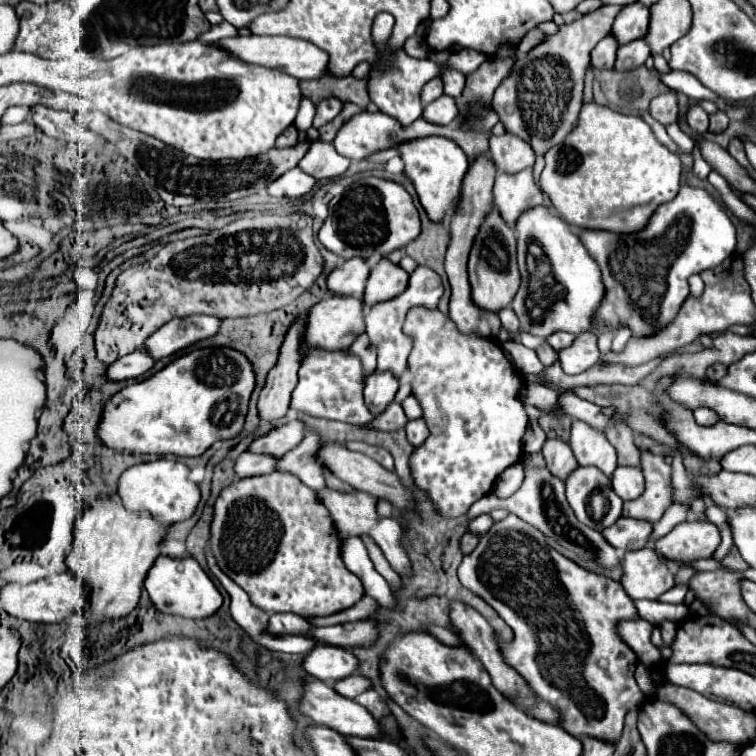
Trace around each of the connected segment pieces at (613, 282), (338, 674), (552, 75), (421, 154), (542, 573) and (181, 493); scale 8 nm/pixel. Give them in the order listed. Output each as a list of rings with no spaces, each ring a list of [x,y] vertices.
[[[684,184],[676,198],[662,204],[646,230],[620,236],[584,230],[580,234],[588,254],[598,262],[606,286],[606,298],[596,322],[604,328],[630,326],[634,336],[654,334],[678,312],[678,304],[690,294],[688,276],[720,266],[736,250],[736,228],[724,204],[704,188]]]
[[[316,644],[312,652],[304,658],[302,668],[318,680],[336,682],[346,676],[352,676],[358,668],[358,660],[354,660],[354,654],[348,654],[348,650],[344,648]]]
[[[602,6],[572,24],[560,26],[558,34],[548,36],[546,42],[526,56],[520,56],[510,78],[498,86],[492,106],[504,124],[504,130],[526,140],[536,156],[546,154],[574,130],[582,108],[584,74],[590,64],[590,52],[606,34],[610,34],[612,22],[620,10],[622,6]]]
[[[430,136],[430,138],[418,138],[418,142],[406,142],[400,148],[406,176],[414,182],[414,188],[418,192],[420,204],[424,206],[430,222],[442,222],[448,210],[456,210],[460,200],[460,182],[468,170],[468,158],[462,152],[462,148],[444,138],[444,136]]]
[[[508,514],[480,538],[472,554],[464,556],[458,568],[458,580],[464,588],[486,600],[514,630],[514,638],[510,642],[498,642],[502,658],[526,680],[526,684],[540,698],[544,698],[544,702],[550,702],[556,710],[562,712],[562,728],[566,728],[574,736],[586,734],[602,738],[606,742],[616,742],[622,734],[627,712],[640,708],[646,700],[633,674],[638,660],[650,668],[662,662],[660,650],[650,644],[653,627],[648,628],[650,622],[636,616],[636,608],[630,600],[657,600],[675,585],[674,574],[664,562],[660,562],[656,552],[652,548],[626,552],[622,560],[620,584],[606,578],[604,574],[596,574],[578,566],[576,562],[548,546],[540,530],[526,524],[516,514]]]
[[[168,458],[132,466],[122,474],[122,478],[118,482],[118,490],[116,490],[118,500],[128,512],[146,510],[146,512],[150,512],[152,518],[156,518],[164,526],[184,522],[194,514],[194,510],[200,502],[200,490],[194,482],[188,480],[188,472],[190,472],[188,466],[184,466],[178,460],[168,460]]]

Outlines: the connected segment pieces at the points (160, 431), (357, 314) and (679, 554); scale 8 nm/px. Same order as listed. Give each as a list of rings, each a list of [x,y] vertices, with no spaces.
[[[230,348],[194,350],[174,360],[144,382],[136,382],[108,398],[96,436],[116,454],[174,454],[194,458],[216,440],[242,432],[248,400],[254,390],[250,362]]]
[[[334,294],[316,306],[310,308],[306,316],[306,338],[304,338],[304,354],[310,350],[310,346],[322,346],[324,350],[338,350],[342,346],[350,346],[360,334],[366,332],[364,324],[364,300],[356,296],[340,296]]]
[[[708,520],[682,522],[670,534],[656,540],[656,552],[666,560],[690,562],[698,558],[710,558],[718,548],[720,532]]]

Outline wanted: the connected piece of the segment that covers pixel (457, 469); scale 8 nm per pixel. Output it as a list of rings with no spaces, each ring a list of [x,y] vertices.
[[[410,310],[404,330],[414,340],[414,348],[408,358],[408,370],[412,372],[412,394],[420,400],[424,420],[430,428],[430,436],[422,446],[414,448],[410,456],[412,480],[416,488],[428,492],[428,498],[440,516],[458,518],[466,514],[476,500],[492,490],[492,484],[508,466],[520,462],[522,436],[528,424],[528,416],[520,400],[522,378],[496,342],[474,334],[460,334],[454,322],[440,310]]]

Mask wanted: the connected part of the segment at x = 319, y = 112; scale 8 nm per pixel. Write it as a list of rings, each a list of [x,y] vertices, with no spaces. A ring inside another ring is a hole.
[[[326,98],[326,100],[322,100],[322,102],[316,106],[316,116],[314,116],[312,128],[320,128],[320,126],[324,126],[326,122],[330,122],[334,116],[340,114],[342,106],[344,106],[344,102],[338,100],[338,98]]]

